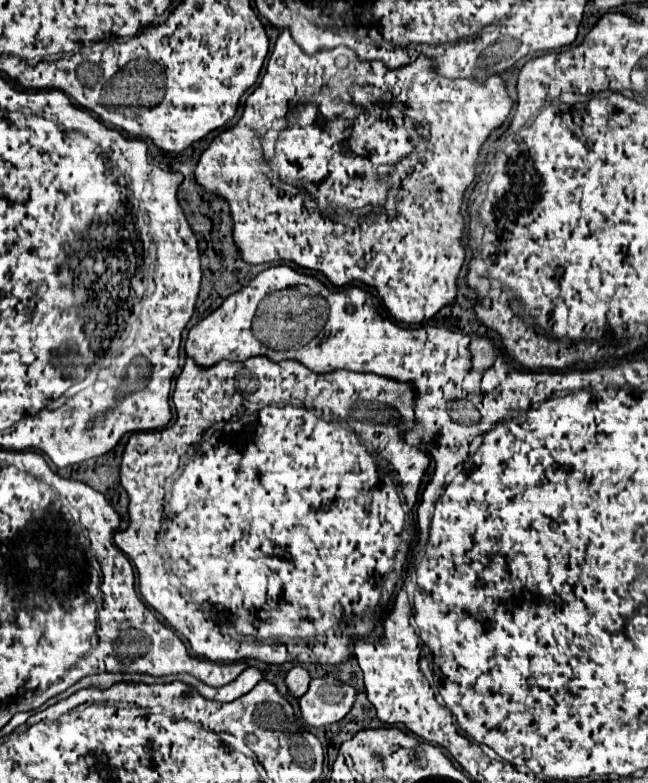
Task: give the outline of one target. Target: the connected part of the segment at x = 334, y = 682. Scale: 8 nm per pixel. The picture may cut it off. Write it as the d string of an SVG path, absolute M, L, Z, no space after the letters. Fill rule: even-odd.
M324 676L324 678L314 678L310 682L310 688L308 692L300 698L300 710L302 710L302 718L306 720L308 726L328 726L328 724L334 724L338 720L342 720L352 704L356 700L356 690L346 684L346 682L340 682L338 678L334 676Z

